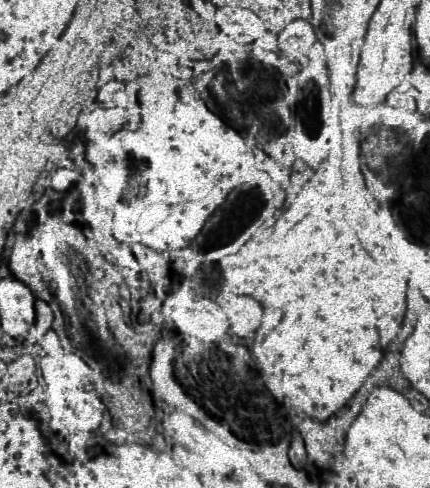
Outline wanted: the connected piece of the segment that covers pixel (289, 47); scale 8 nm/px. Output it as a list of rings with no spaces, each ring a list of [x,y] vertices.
[[[296,20],[296,22],[288,24],[282,30],[282,34],[278,36],[278,48],[284,54],[304,52],[304,50],[312,48],[314,42],[316,42],[316,32],[314,32],[312,24],[306,20]]]

